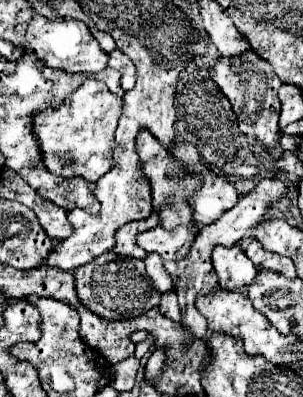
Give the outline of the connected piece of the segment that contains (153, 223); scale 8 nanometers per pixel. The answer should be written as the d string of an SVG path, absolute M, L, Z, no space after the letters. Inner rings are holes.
M150 215L148 219L144 221L132 221L132 223L126 223L124 227L118 229L116 233L116 247L114 251L118 255L132 255L132 257L138 257L138 259L144 259L148 255L148 251L144 251L138 243L136 243L136 235L140 231L148 231L152 227L158 227L160 225L160 217L158 215Z

